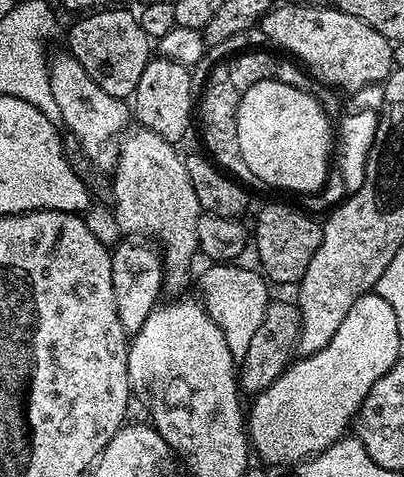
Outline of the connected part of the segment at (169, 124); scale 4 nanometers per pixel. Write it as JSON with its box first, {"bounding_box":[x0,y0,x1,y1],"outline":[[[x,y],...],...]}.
{"bounding_box":[132,56,196,143],"outline":[[[155,56],[144,67],[140,83],[132,98],[132,117],[141,128],[156,131],[164,139],[175,143],[189,129],[192,129],[192,118],[196,113],[196,82],[187,66],[176,63],[168,57]]]}

